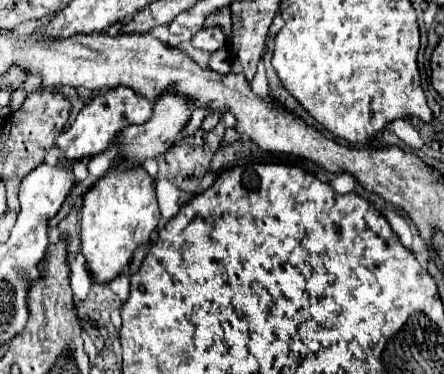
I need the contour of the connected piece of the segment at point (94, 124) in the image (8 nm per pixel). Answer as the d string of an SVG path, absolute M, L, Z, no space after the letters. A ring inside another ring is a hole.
M121 85L119 89L109 89L105 93L99 93L89 105L85 105L79 111L75 123L65 131L65 135L59 135L57 147L65 155L61 163L73 165L75 161L89 161L91 157L103 153L125 127L133 123L145 123L151 117L151 113L153 113L153 103L147 101L147 97L139 97L129 87Z

